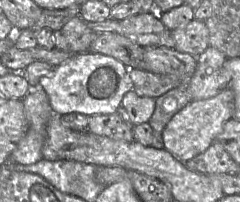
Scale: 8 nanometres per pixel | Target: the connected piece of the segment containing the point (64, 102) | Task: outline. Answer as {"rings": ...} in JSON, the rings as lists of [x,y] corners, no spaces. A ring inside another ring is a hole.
{"rings":[[[99,53],[75,54],[53,71],[40,78],[39,84],[48,96],[56,115],[81,113],[86,116],[112,114],[121,106],[123,96],[133,90],[128,68],[113,57]]]}

